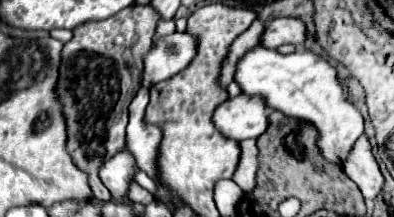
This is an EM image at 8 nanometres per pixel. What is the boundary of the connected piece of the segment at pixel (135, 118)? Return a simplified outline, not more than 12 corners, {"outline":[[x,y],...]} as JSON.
{"outline":[[149,89],[128,107],[126,146],[138,168],[156,178],[162,131],[144,122]]}

